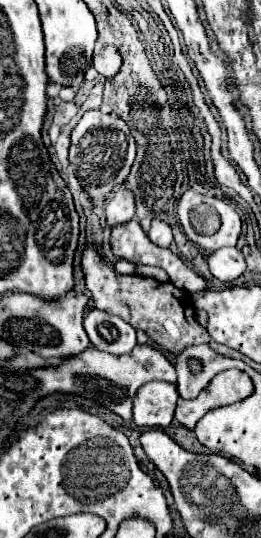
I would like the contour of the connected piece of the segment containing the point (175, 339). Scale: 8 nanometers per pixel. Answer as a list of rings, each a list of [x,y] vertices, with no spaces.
[[[94,243],[84,245],[80,265],[82,265],[86,287],[92,293],[94,307],[122,317],[134,329],[142,329],[154,341],[156,347],[172,355],[180,355],[180,351],[184,351],[186,347],[200,343],[218,349],[218,343],[208,335],[208,331],[202,325],[198,325],[196,309],[186,291],[180,291],[172,283],[160,283],[156,279],[148,279],[140,275],[118,275],[114,267],[100,257],[98,247]]]

